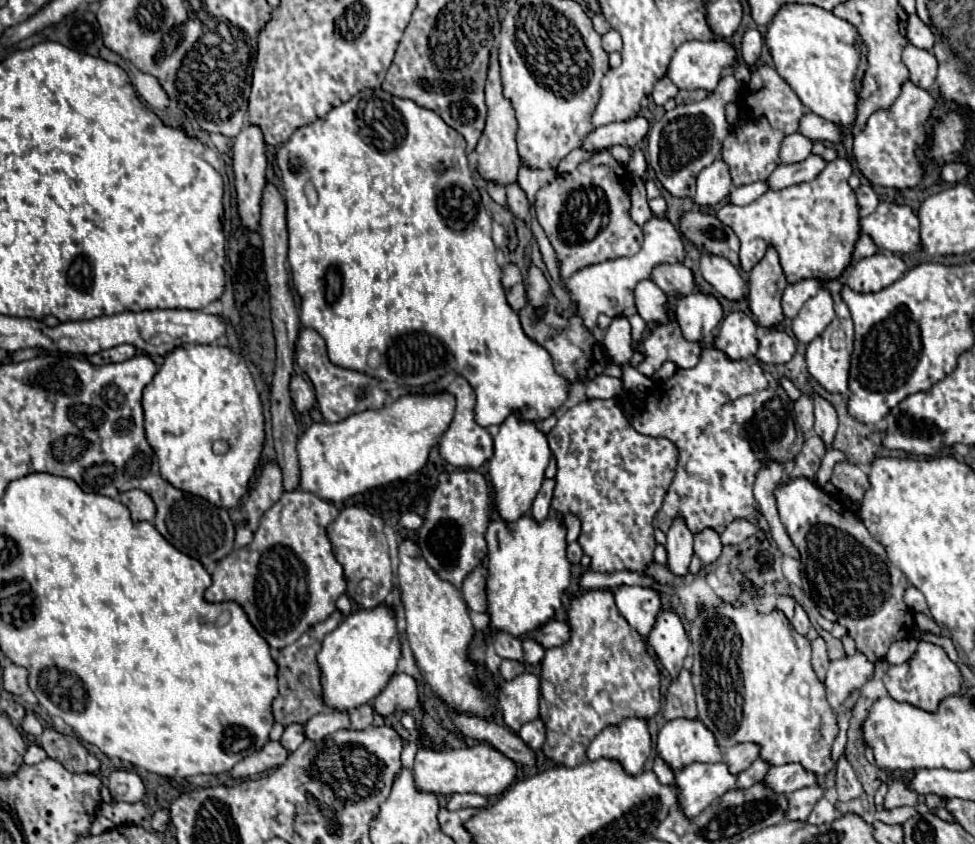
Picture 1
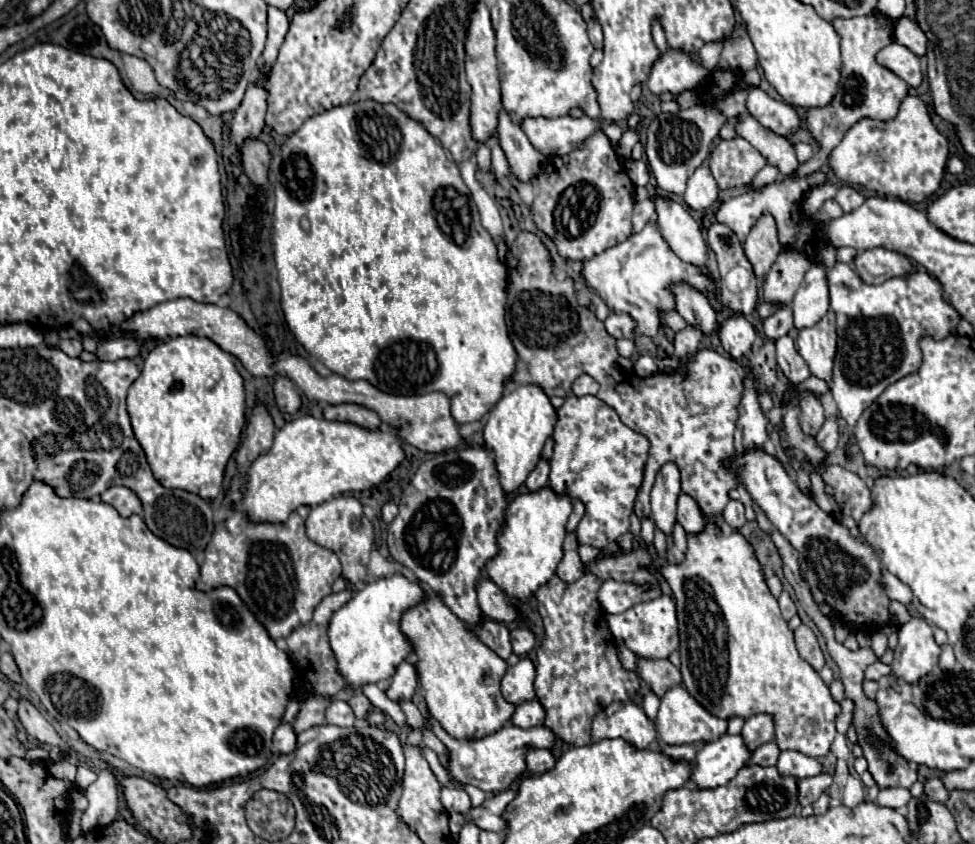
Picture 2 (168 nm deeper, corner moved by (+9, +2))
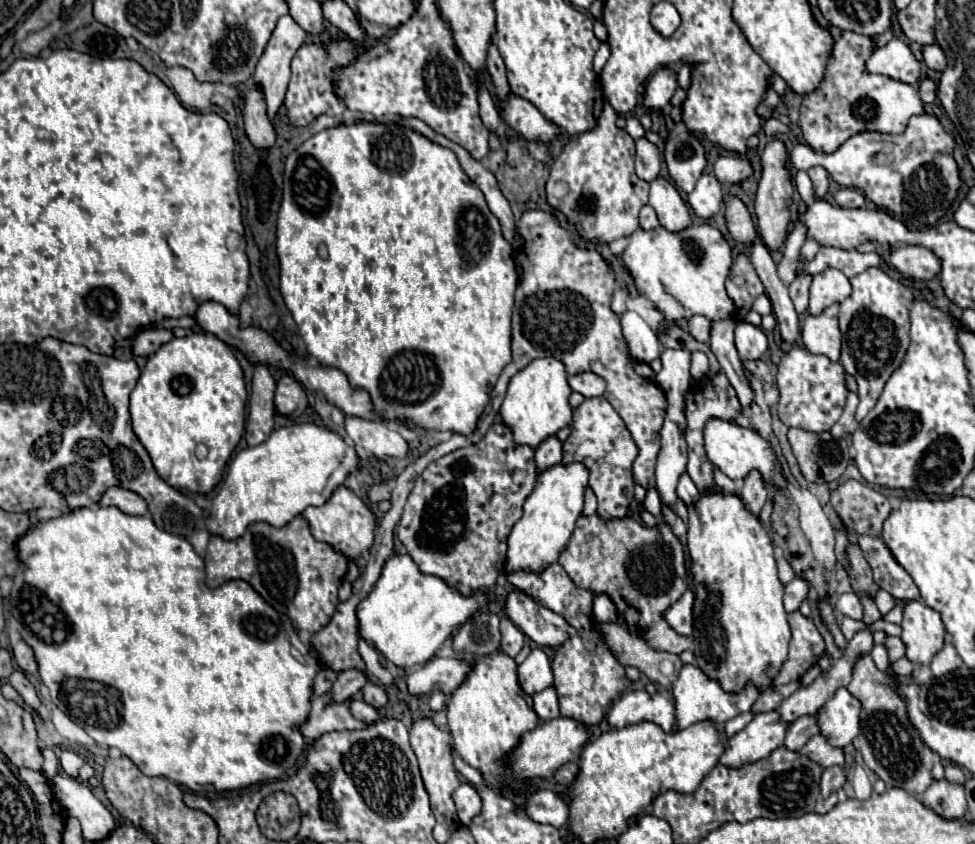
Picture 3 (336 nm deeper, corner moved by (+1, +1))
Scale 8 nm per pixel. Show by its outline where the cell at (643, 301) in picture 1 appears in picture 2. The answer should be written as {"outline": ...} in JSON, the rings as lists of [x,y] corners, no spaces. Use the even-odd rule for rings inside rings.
{"outline":[[[667,312],[667,314],[663,316],[663,324],[665,324],[665,326],[669,326],[673,332],[683,330],[683,328],[687,326],[685,318],[681,318],[681,314],[677,314],[677,312]]]}

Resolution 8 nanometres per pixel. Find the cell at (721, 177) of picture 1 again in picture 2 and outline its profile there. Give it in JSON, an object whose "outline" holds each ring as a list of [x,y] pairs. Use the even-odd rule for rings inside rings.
{"outline":[[[699,166],[689,178],[683,200],[691,210],[705,210],[717,200],[719,188],[707,166]]]}

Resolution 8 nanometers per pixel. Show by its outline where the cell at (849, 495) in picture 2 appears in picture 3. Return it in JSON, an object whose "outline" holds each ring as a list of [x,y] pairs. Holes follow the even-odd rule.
{"outline":[[[855,479],[833,489],[831,505],[849,531],[873,537],[879,537],[883,521],[891,511],[889,501],[879,491]]]}

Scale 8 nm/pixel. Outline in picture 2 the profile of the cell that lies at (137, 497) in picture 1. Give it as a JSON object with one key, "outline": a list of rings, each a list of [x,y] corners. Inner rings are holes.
{"outline":[[[111,486],[111,488],[107,488],[101,494],[101,500],[105,504],[111,504],[121,516],[131,516],[131,514],[141,516],[143,514],[141,500],[125,486]]]}

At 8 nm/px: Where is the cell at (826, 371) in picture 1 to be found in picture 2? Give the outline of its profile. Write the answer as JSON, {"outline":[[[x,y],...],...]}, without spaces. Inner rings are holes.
{"outline":[[[831,310],[815,326],[801,328],[797,336],[797,352],[807,362],[811,374],[825,382],[831,382],[835,344],[835,314]]]}

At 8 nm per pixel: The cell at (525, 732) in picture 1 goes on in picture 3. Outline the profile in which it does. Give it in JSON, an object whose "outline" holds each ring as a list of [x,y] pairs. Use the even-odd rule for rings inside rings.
{"outline":[[[547,687],[545,691],[533,695],[533,709],[541,721],[551,721],[559,717],[559,703],[557,703],[555,689]]]}

